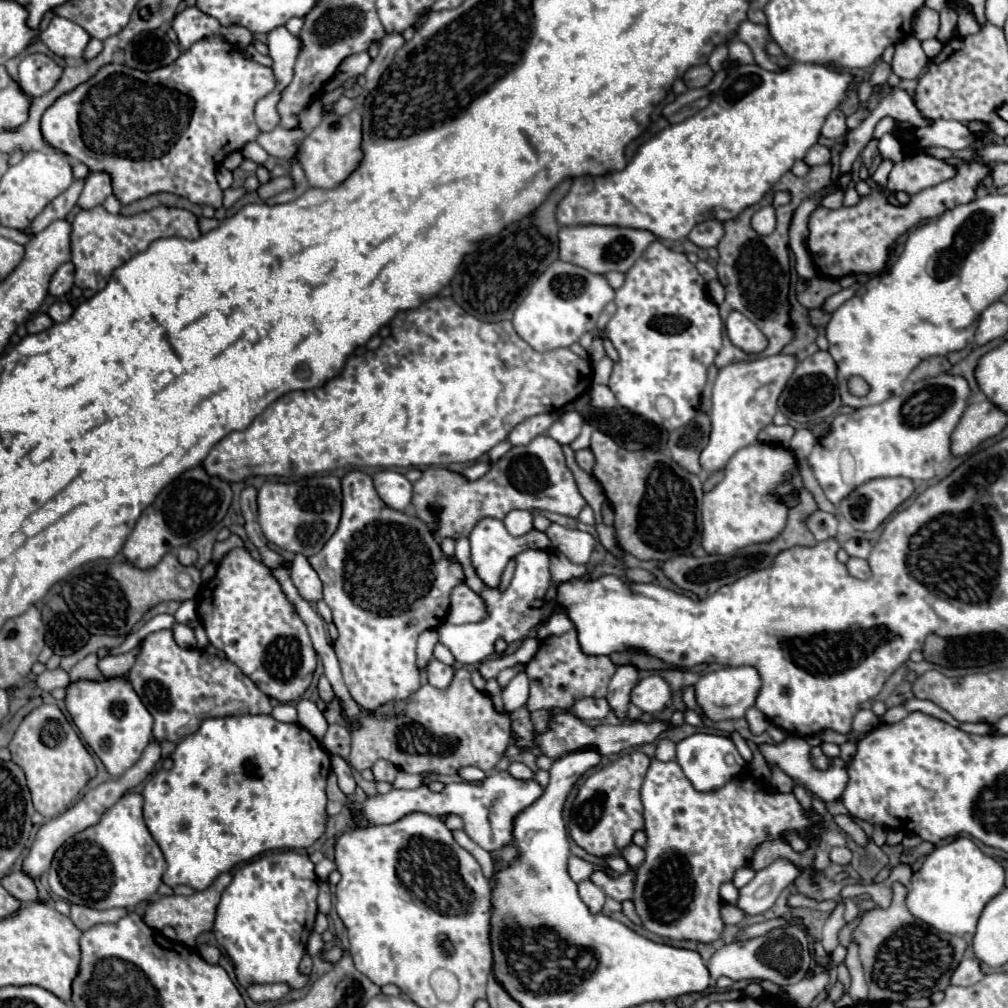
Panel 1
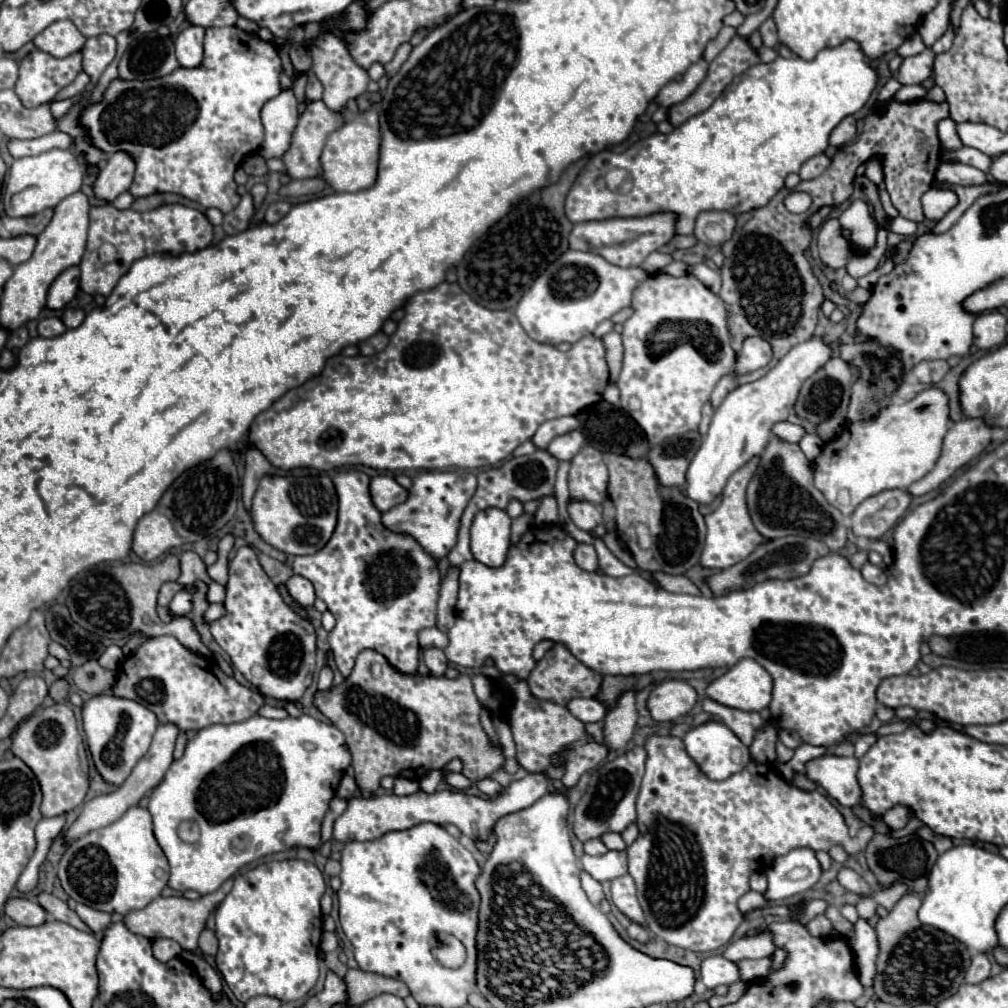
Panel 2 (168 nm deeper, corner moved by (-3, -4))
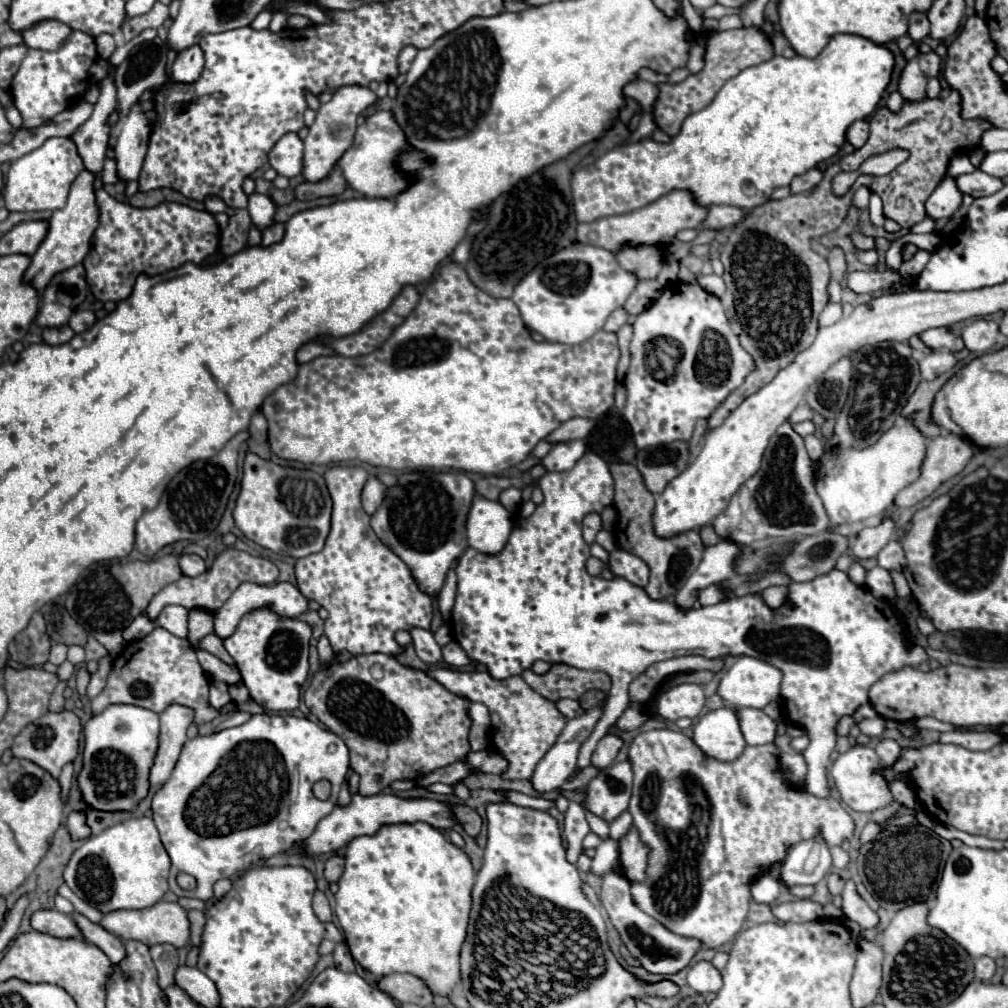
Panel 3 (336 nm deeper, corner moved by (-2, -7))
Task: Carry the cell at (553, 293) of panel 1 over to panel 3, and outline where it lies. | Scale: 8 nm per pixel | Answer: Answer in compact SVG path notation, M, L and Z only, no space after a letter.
M575 242L541 260L523 276L515 286L511 300L517 304L523 322L545 340L581 344L603 328L607 316L627 302L635 286L637 278L631 272L625 272L609 250Z

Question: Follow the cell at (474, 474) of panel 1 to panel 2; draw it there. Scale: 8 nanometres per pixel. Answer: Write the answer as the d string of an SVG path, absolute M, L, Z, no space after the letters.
M424 471L412 479L410 497L382 515L382 523L398 533L412 535L436 559L444 557L456 543L460 515L476 491L476 475L454 471Z

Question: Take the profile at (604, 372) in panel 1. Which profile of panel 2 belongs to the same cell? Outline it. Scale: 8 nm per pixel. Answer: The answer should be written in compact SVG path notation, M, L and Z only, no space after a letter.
M608 333L602 337L602 345L606 349L606 363L610 369L610 381L614 383L620 375L620 367L622 367L622 339L618 333Z

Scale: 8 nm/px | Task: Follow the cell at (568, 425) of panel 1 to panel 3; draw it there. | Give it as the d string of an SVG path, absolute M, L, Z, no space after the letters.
M569 440L555 444L553 450L543 458L543 466L551 472L567 472L577 464L577 460L585 454L585 450L587 446L583 440Z

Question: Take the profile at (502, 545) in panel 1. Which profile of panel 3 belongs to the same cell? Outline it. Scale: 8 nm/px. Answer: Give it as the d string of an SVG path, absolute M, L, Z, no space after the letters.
M475 494L467 518L467 540L471 548L485 554L501 552L511 528L513 516L501 502Z

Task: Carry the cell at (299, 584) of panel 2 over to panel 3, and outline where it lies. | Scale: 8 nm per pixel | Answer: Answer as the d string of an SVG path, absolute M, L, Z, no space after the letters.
M243 582L233 594L231 598L221 606L221 610L215 614L215 634L219 638L229 638L239 620L251 612L251 610L259 610L259 608L271 608L275 614L283 616L283 618L297 618L299 614L303 614L309 606L307 606L307 600L305 596L301 596L299 588L289 584L289 582L277 582L277 584L271 584L271 586L259 586L259 584L253 584L253 582Z

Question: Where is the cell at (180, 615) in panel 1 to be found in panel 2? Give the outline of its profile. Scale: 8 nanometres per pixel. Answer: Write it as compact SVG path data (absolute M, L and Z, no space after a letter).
M150 637L130 655L118 673L114 695L140 701L160 723L172 723L182 733L200 731L214 723L236 723L258 715L264 697L226 675L212 657L200 657L188 651L176 637Z

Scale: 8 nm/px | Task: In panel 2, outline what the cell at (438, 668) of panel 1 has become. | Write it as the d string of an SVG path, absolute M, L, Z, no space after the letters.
M424 649L422 655L424 655L426 667L430 669L430 675L442 677L444 671L446 671L446 667L448 667L448 661L444 657L444 651L442 649Z

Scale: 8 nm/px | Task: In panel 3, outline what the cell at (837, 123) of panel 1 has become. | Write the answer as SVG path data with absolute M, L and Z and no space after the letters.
M857 120L849 126L847 130L847 142L851 142L855 148L861 148L869 138L869 122L867 120Z

